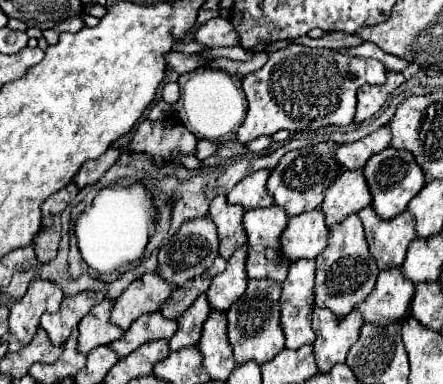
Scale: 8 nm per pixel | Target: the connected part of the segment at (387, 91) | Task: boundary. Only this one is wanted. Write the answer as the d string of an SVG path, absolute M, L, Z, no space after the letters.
M387 71L387 81L383 85L363 85L357 91L357 113L355 113L355 123L361 123L369 117L373 117L383 103L387 101L387 97L393 93L393 89L397 89L401 83L405 81L403 73L395 73L395 71Z

